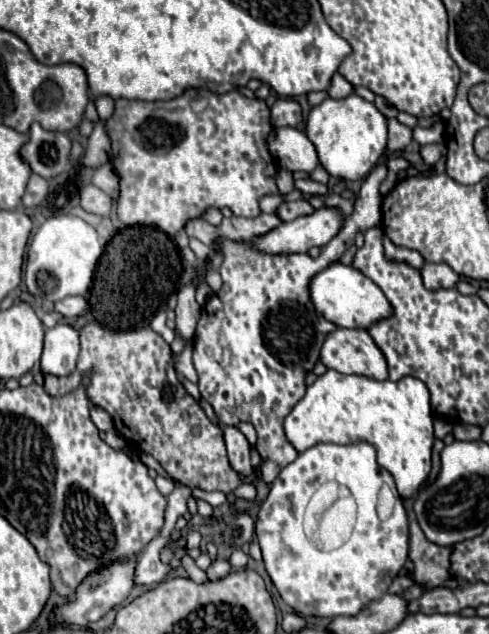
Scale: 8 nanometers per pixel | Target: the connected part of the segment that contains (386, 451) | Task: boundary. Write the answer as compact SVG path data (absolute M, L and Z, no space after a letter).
M328 369L290 409L284 419L284 435L302 453L318 443L368 441L378 449L378 465L392 473L400 497L412 497L431 472L434 415L430 393L416 377L378 381L364 375L344 375Z

